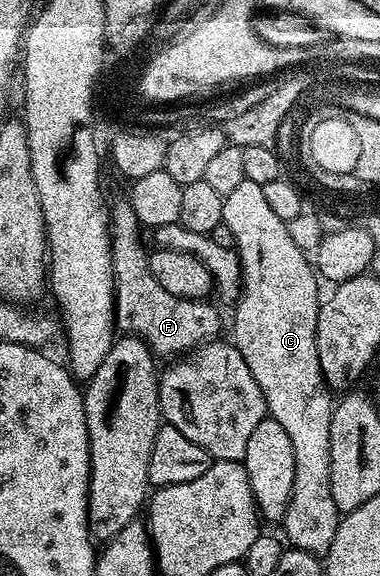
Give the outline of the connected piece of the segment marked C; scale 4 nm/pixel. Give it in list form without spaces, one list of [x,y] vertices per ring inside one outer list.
[[[243,180],[241,186],[233,189],[233,194],[223,197],[223,223],[229,226],[229,230],[233,230],[234,249],[239,253],[241,273],[241,291],[233,308],[235,321],[231,324],[231,332],[235,335],[233,343],[241,358],[245,358],[249,374],[253,374],[253,378],[257,378],[257,386],[261,386],[270,419],[281,422],[293,446],[293,494],[281,521],[282,535],[290,547],[322,557],[333,542],[333,534],[337,534],[341,513],[333,502],[333,490],[329,486],[329,426],[333,393],[327,386],[327,379],[323,377],[317,354],[321,280],[308,253],[301,251],[294,244],[293,238],[289,238],[287,221],[273,214],[262,184]]]

